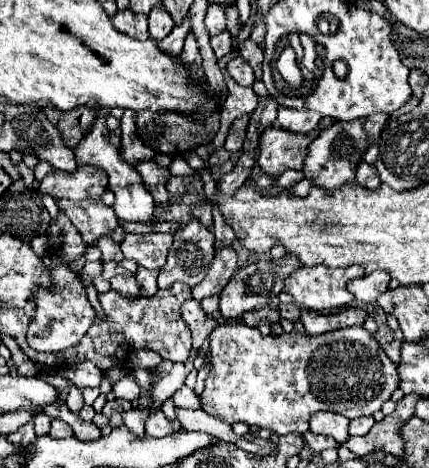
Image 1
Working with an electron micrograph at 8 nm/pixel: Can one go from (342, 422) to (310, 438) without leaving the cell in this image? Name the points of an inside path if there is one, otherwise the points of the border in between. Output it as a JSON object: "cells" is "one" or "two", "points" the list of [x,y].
{"cells":"two","points":[[310,430],[313,433],[316,433],[317,435],[331,436],[335,441],[337,441],[338,444],[340,444]]}

